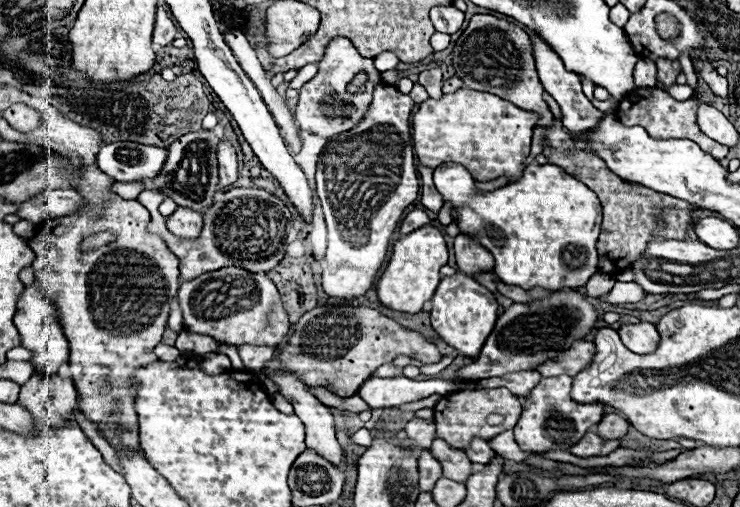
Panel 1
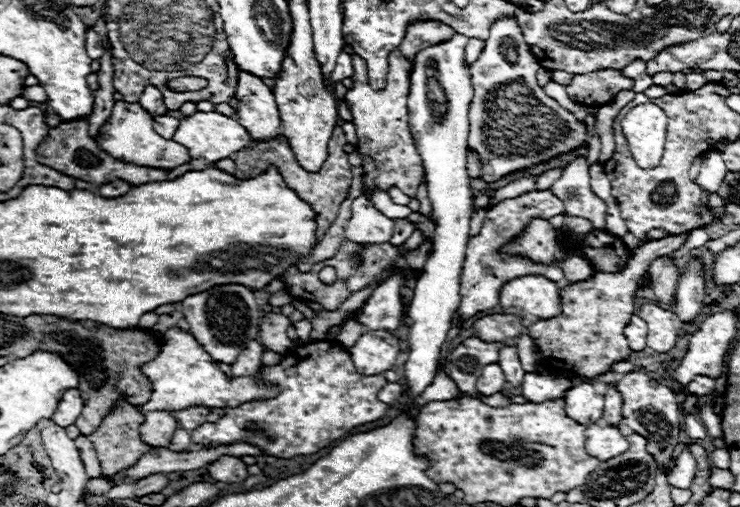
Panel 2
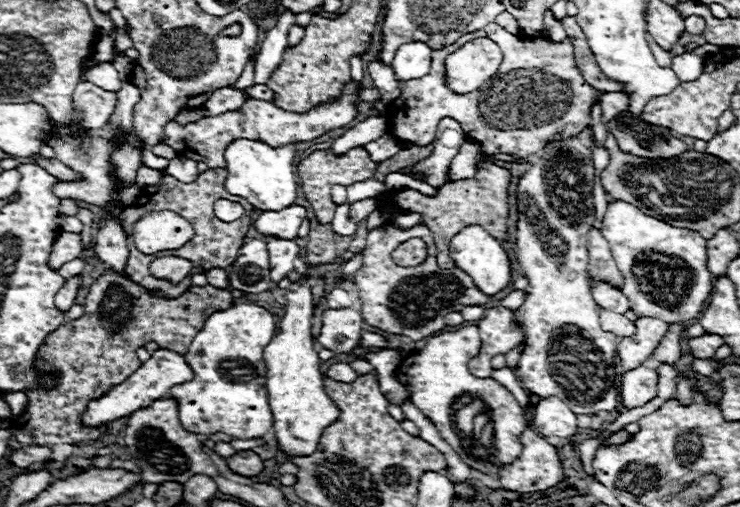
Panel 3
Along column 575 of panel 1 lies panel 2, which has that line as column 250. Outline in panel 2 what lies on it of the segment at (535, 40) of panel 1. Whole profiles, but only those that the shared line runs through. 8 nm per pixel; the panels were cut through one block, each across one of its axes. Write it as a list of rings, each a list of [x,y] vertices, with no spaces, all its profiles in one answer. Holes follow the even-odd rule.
[[[240,70],[238,72],[238,122],[250,130],[254,140],[274,138],[280,132],[280,116],[272,90],[260,76]]]

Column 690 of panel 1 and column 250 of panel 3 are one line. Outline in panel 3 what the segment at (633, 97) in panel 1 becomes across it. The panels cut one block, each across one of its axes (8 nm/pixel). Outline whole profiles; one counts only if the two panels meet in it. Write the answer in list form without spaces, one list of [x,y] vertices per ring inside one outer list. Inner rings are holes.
[[[352,84],[344,86],[342,98],[336,100],[334,104],[324,104],[320,108],[310,110],[308,114],[296,114],[296,112],[288,112],[278,108],[272,102],[264,102],[264,100],[254,100],[250,98],[240,112],[226,112],[226,114],[218,114],[218,116],[206,116],[198,122],[192,122],[188,126],[180,126],[178,122],[168,122],[166,130],[164,130],[164,140],[166,144],[170,144],[178,154],[190,156],[196,162],[206,162],[210,168],[218,168],[224,166],[224,150],[230,142],[238,140],[238,138],[250,138],[250,140],[258,140],[258,142],[266,142],[270,146],[284,146],[288,142],[308,142],[314,140],[334,128],[346,126],[354,116],[356,116],[356,98],[358,88]]]

